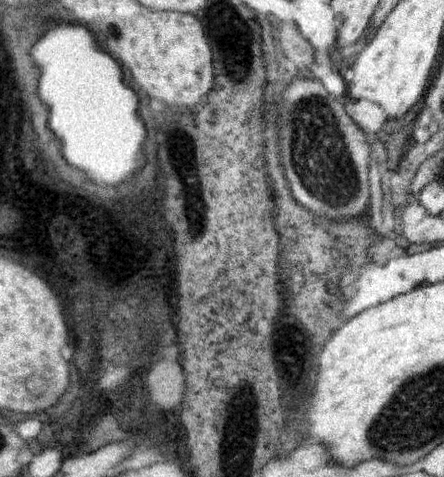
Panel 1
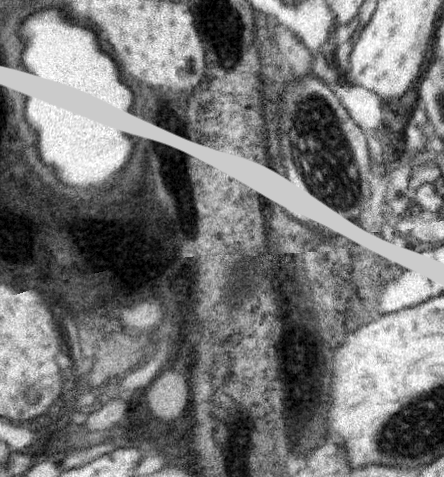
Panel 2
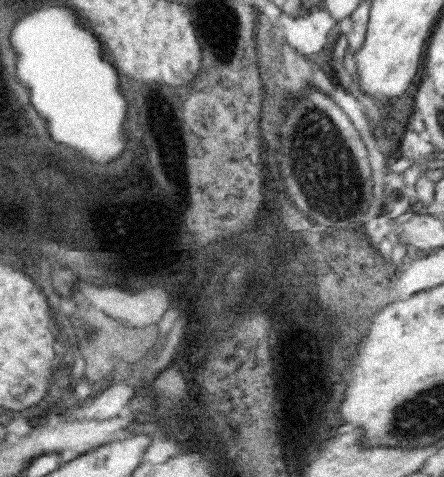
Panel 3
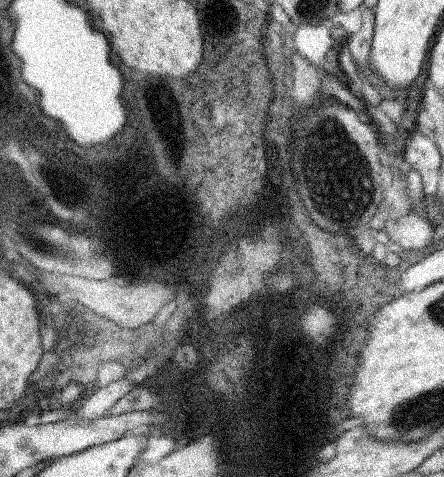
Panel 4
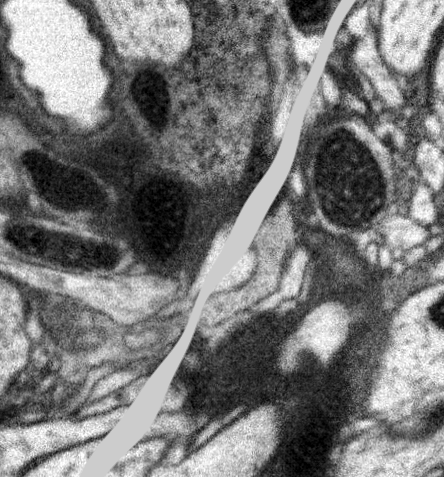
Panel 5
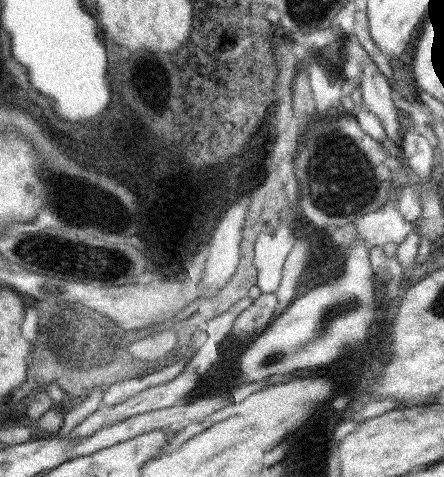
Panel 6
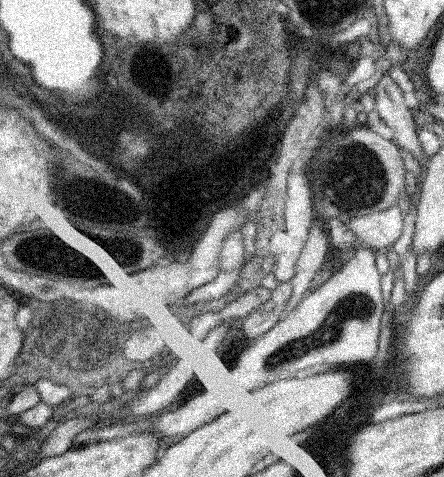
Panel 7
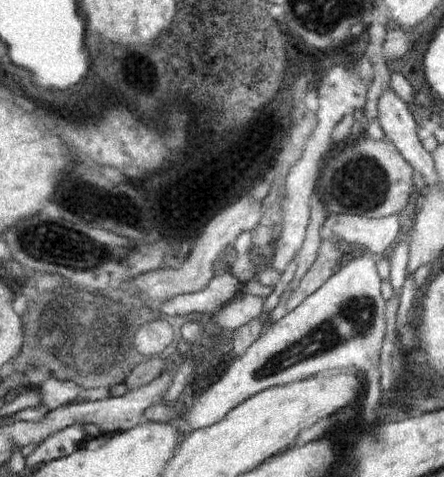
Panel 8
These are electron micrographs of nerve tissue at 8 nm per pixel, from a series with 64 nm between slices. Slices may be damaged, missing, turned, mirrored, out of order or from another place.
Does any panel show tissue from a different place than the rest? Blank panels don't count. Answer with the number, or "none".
none

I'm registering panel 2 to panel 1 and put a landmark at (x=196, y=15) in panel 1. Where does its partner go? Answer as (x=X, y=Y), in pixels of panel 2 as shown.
(x=189, y=7)

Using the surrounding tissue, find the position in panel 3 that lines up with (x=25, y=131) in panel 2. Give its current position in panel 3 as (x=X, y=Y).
(x=32, y=113)

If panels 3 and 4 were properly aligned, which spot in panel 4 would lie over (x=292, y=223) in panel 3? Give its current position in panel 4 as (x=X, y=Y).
(x=299, y=222)

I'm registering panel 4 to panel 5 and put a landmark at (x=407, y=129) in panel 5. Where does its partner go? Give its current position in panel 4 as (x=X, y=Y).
(x=399, y=125)

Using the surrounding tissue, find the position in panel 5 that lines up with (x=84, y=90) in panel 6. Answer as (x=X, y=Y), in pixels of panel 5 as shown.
(x=76, y=85)

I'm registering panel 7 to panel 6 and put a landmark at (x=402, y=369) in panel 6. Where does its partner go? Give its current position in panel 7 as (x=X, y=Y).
(x=406, y=373)

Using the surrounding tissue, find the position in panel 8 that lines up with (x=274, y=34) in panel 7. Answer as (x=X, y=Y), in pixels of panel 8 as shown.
(x=268, y=40)

